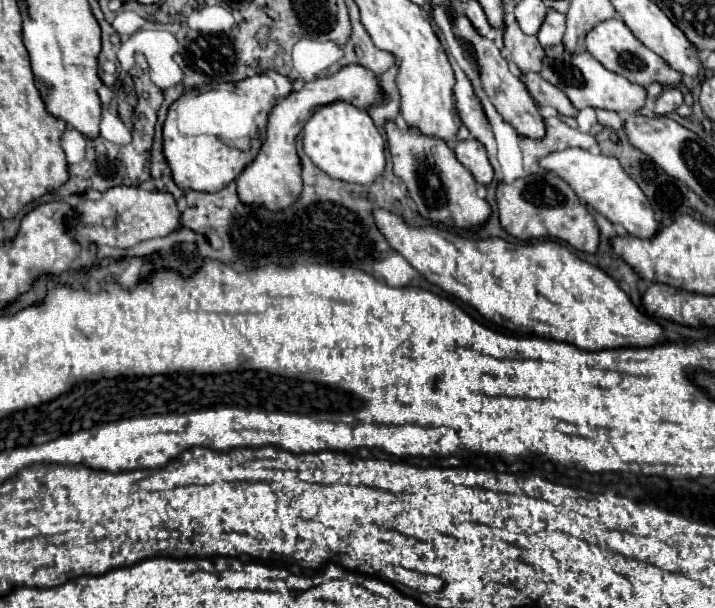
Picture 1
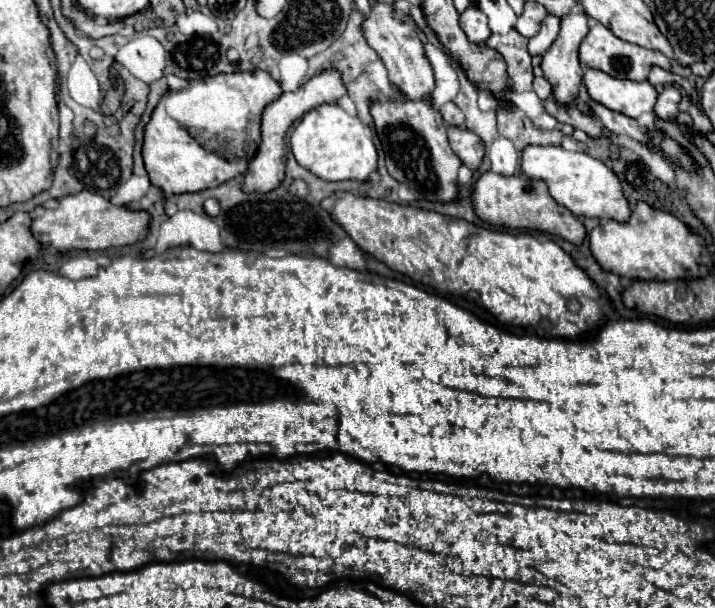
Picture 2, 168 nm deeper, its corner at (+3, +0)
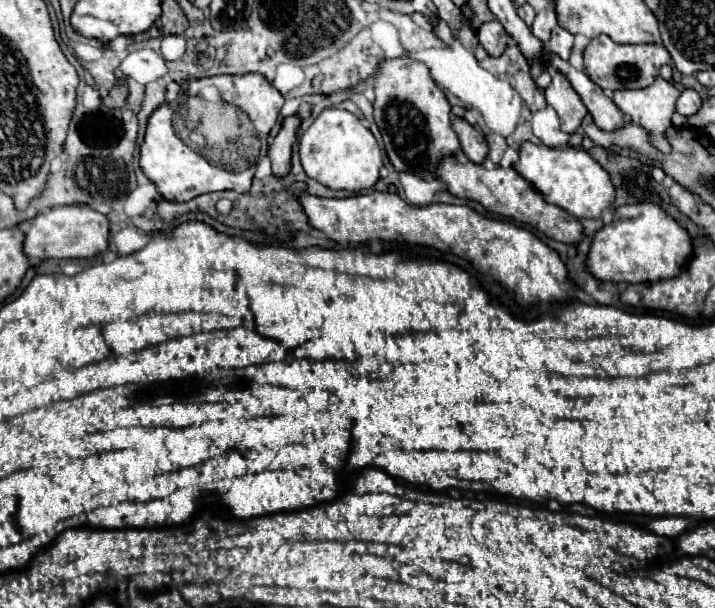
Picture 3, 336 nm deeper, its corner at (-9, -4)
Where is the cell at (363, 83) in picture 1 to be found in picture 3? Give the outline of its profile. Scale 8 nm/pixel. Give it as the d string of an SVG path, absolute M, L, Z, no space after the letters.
M300 104L298 112L292 116L286 116L282 120L280 132L276 134L274 142L268 148L268 158L272 162L272 174L274 176L286 176L290 172L292 166L292 144L296 142L296 132L302 124L302 120L306 120L312 112L310 104Z

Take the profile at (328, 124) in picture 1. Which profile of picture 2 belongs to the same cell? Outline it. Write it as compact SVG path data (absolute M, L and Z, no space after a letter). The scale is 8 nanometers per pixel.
M322 104L302 116L290 136L290 148L296 162L310 170L314 176L338 182L338 180L366 180L376 170L376 148L372 142L372 130L350 116L338 104Z

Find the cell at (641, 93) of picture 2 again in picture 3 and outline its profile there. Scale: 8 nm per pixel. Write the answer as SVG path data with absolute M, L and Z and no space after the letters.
M660 76L642 90L616 90L614 104L638 126L650 132L650 142L662 150L670 152L670 146L664 138L664 130L672 126L674 104L680 92Z

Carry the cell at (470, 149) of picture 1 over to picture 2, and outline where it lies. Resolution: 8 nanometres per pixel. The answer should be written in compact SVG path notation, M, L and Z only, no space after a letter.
M450 126L448 140L462 164L466 164L470 170L478 170L484 156L484 144L480 144L480 138L474 132L468 132L466 128Z

